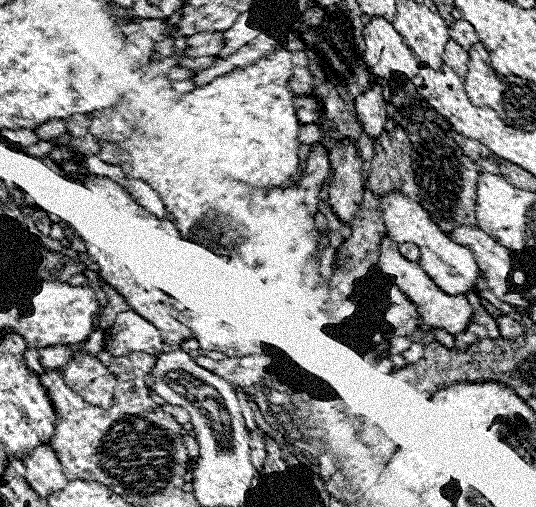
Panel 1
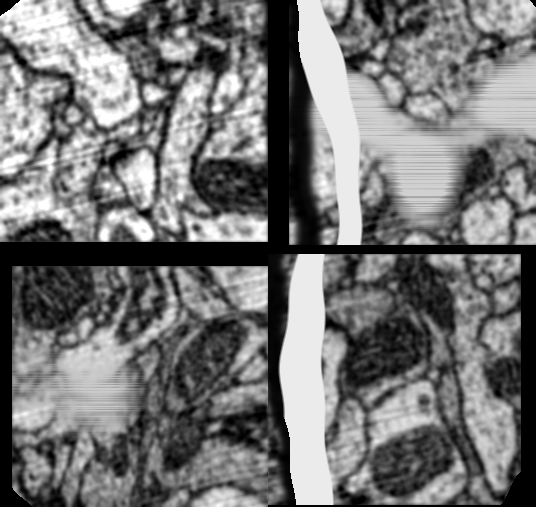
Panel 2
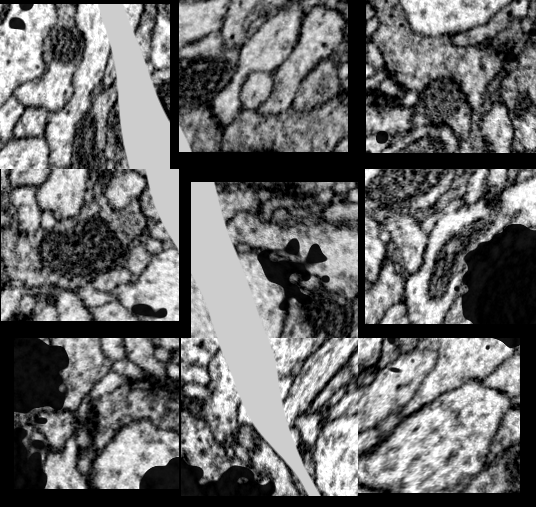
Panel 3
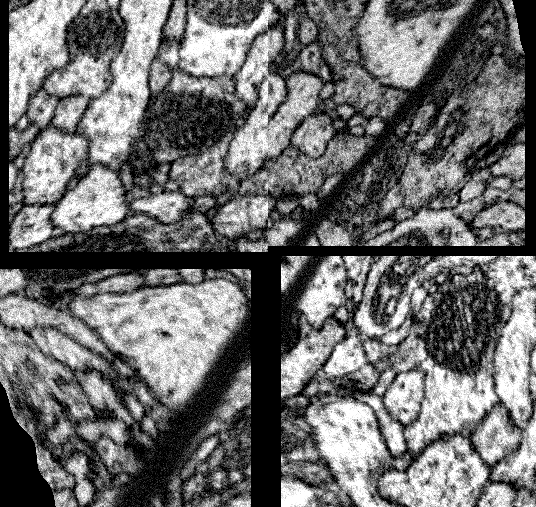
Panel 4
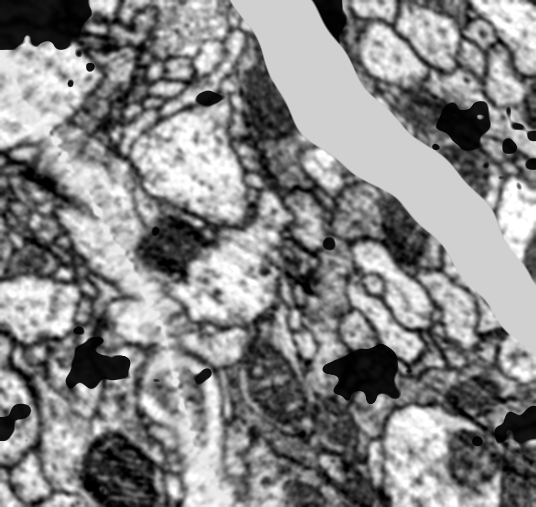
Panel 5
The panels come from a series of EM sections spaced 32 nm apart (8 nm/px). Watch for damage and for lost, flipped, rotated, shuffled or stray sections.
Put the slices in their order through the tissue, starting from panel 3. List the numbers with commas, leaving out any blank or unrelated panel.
3, 2, 5, 1, 4

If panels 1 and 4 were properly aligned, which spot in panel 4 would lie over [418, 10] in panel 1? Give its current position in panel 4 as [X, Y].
[32, 173]

